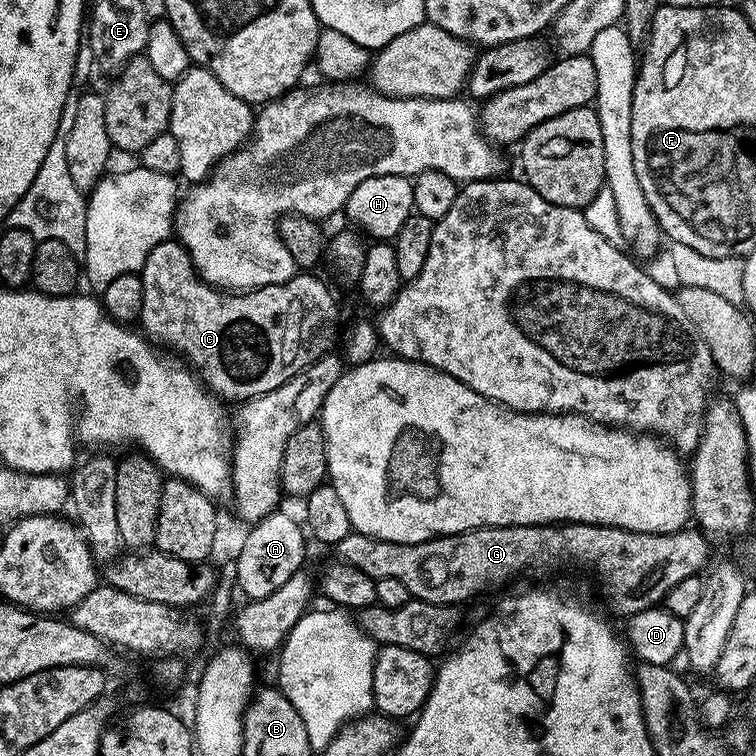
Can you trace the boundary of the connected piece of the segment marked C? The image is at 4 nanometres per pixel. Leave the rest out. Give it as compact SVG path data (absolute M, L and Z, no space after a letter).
M164 240L146 258L146 266L138 273L142 278L142 314L138 324L153 345L183 358L200 377L205 388L221 401L253 400L270 390L278 390L297 376L307 364L331 353L336 344L336 300L316 274L297 274L285 284L254 288L251 292L233 294L213 288L201 280L190 254L179 240Z

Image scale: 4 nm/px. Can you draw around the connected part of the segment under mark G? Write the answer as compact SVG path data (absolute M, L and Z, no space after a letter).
M538 524L530 528L475 528L469 532L459 532L458 534L450 534L449 536L435 536L433 540L426 542L418 542L417 544L399 544L398 542L386 542L385 540L375 540L366 534L358 531L351 532L346 538L342 538L340 544L335 545L334 552L337 552L339 559L343 563L354 566L358 570L362 570L362 574L366 574L371 580L378 581L382 578L398 578L398 582L403 582L406 590L410 590L412 599L425 600L431 604L442 604L445 606L463 605L463 600L468 600L471 596L476 596L479 592L488 592L491 588L500 588L503 584L511 582L515 576L548 576L551 572L556 572L559 568L568 568L571 564L577 564L580 568L589 568L594 575L600 579L600 584L604 587L604 596L612 603L612 608L621 618L627 618L638 614L647 608L655 608L663 601L670 590L674 590L674 586L678 586L678 582L682 582L682 578L690 578L697 574L703 573L709 567L710 558L708 558L709 537L703 531L688 532L689 530L681 530L679 532L671 532L670 534L642 534L641 532L631 532L630 530L622 530L621 528L611 528L610 526L602 526L601 524Z

